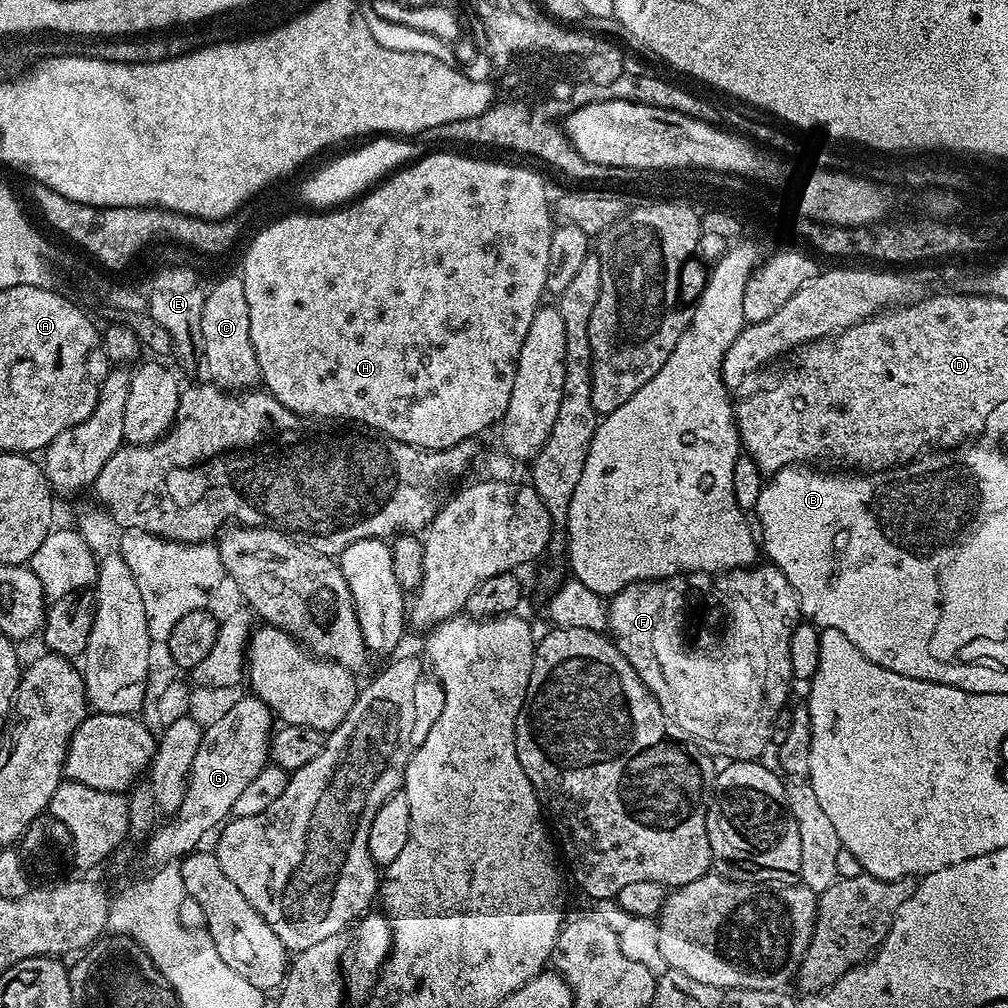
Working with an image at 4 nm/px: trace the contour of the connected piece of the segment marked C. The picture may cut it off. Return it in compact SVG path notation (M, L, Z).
M239 275L224 276L213 288L207 289L202 306L202 360L208 363L211 383L225 390L252 390L257 387L260 367L250 342L250 306L246 306L246 290Z

